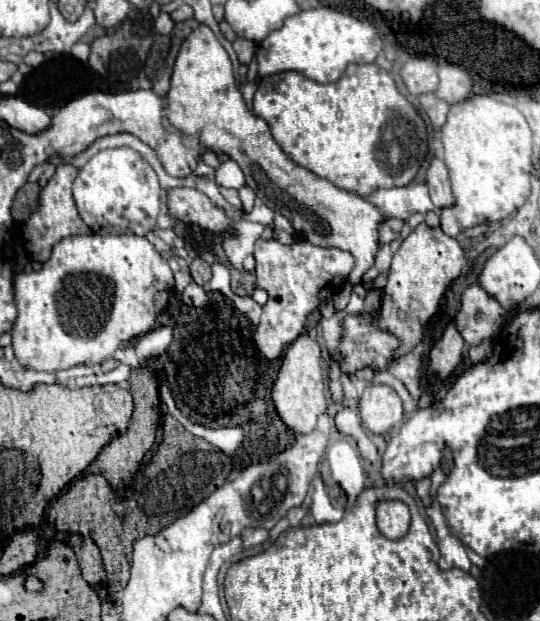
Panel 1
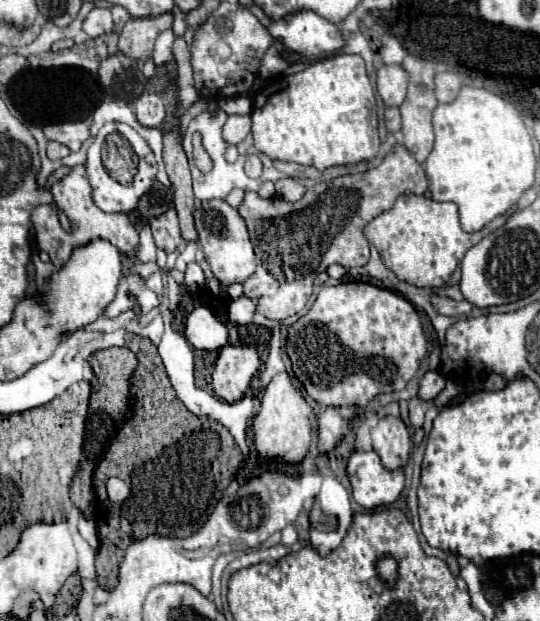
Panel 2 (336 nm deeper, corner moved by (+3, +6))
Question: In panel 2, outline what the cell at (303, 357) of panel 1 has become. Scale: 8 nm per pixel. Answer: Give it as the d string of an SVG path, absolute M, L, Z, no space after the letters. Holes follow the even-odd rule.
M288 372L276 374L266 386L260 412L254 418L254 444L260 458L280 458L284 462L298 464L310 448L312 424L314 424L314 410L308 404L306 396L292 384Z

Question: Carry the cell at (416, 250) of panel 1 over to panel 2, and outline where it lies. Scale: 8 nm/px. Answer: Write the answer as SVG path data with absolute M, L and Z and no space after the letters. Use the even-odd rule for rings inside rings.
M400 196L392 210L376 216L366 226L366 238L378 248L388 270L396 274L398 280L414 284L418 288L438 288L450 280L462 256L476 246L482 238L504 226L506 218L498 216L478 232L462 232L458 222L456 204L438 204L424 196Z

